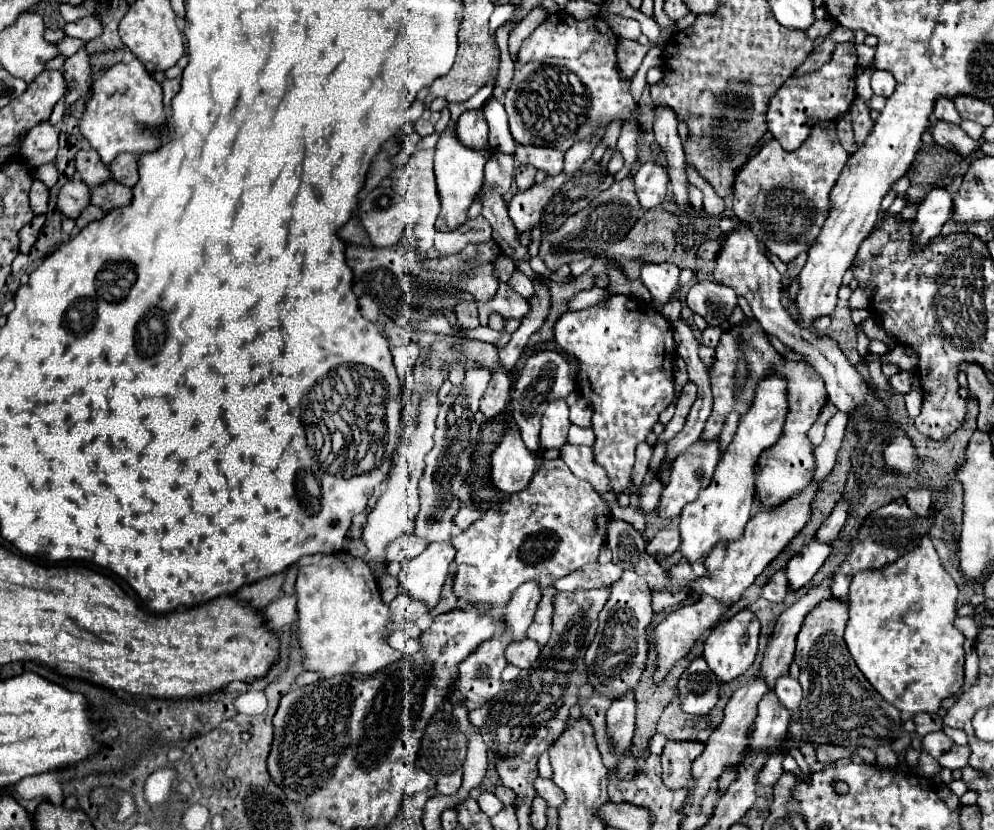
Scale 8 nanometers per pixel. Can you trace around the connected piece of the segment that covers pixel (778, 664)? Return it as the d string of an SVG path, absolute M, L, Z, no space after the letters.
M826 579L820 585L814 585L800 601L796 601L778 617L758 671L758 677L768 685L768 693L774 691L776 679L790 671L790 663L794 661L796 633L800 631L806 613L810 613L822 599L830 597L830 581L832 579Z

